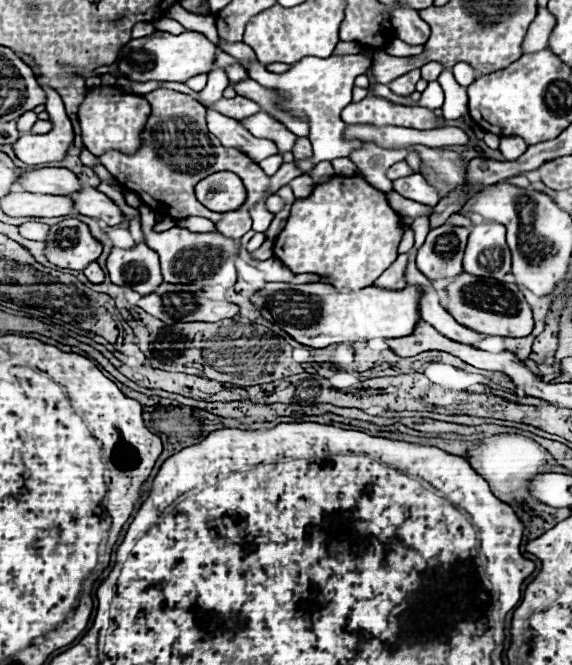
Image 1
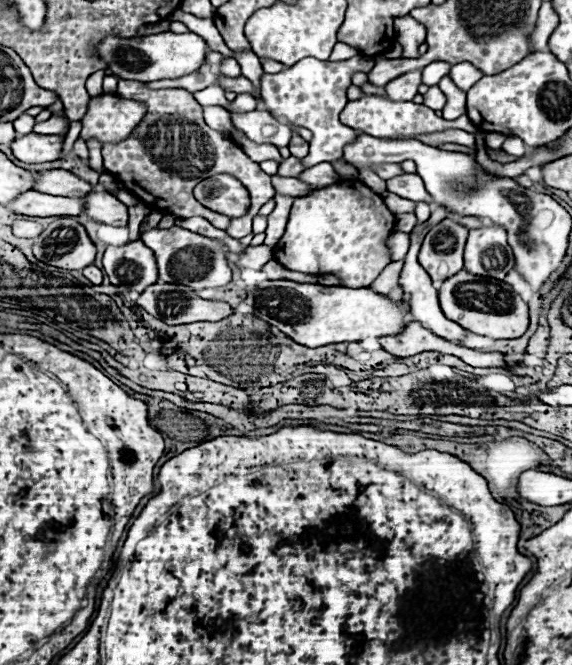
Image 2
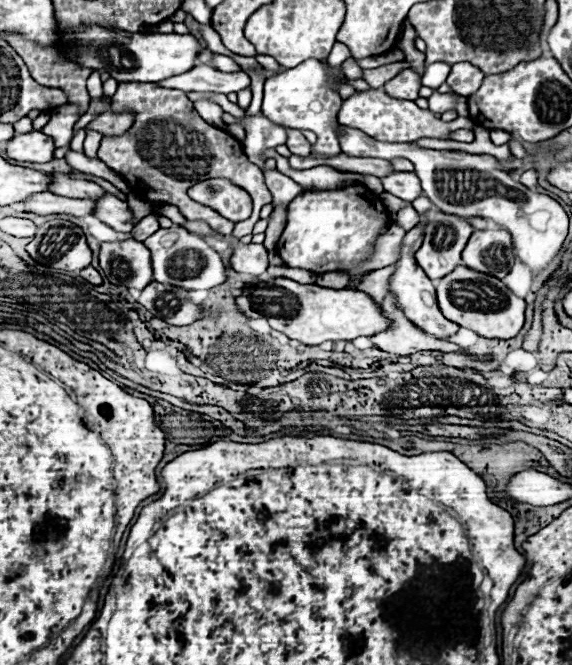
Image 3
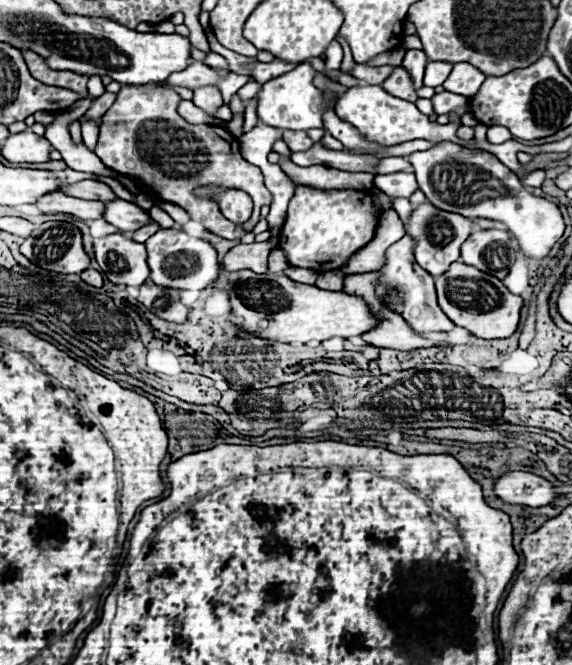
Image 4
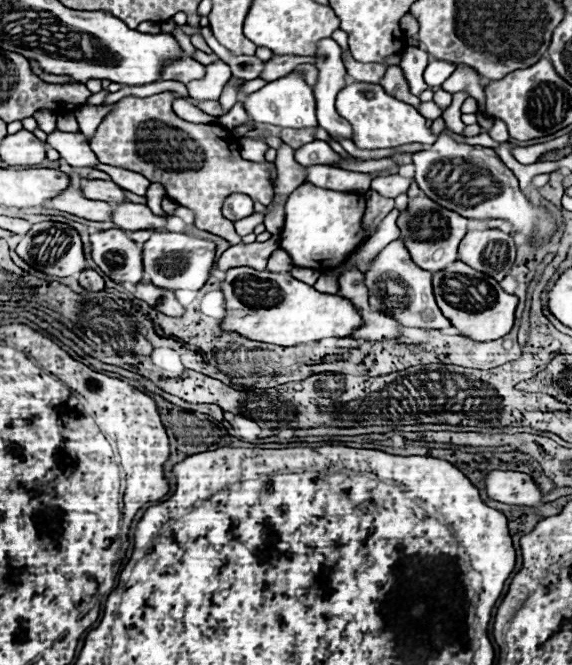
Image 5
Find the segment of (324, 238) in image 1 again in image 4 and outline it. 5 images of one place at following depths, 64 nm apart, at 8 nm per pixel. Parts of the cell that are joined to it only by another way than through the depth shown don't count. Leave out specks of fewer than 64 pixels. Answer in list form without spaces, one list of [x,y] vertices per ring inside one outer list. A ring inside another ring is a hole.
[[[298,186],[288,206],[278,248],[290,266],[316,272],[336,270],[346,266],[348,260],[374,238],[380,214],[382,210],[374,206],[370,190],[316,190]]]

